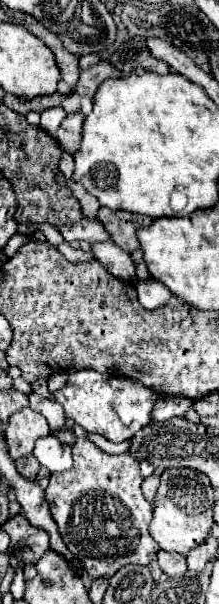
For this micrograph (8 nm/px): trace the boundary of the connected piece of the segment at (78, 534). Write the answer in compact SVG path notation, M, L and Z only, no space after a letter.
M89 439L75 441L73 461L75 461L73 469L49 477L49 487L45 489L45 497L51 515L59 527L63 543L75 555L75 559L81 561L87 577L107 579L125 565L149 565L155 559L159 545L153 541L149 533L149 521L153 519L153 505L141 493L143 477L139 473L139 461L131 453L109 455Z

